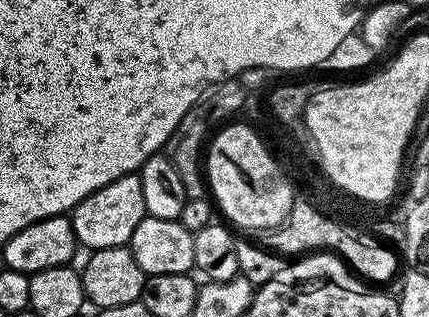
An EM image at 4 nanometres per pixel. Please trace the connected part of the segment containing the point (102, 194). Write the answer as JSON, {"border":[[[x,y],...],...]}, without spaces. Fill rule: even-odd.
{"border":[[[138,172],[126,173],[121,179],[93,191],[93,195],[75,205],[69,216],[76,242],[82,248],[84,245],[87,251],[127,245],[133,231],[137,231],[137,223],[147,216],[145,190],[141,187]]]}

